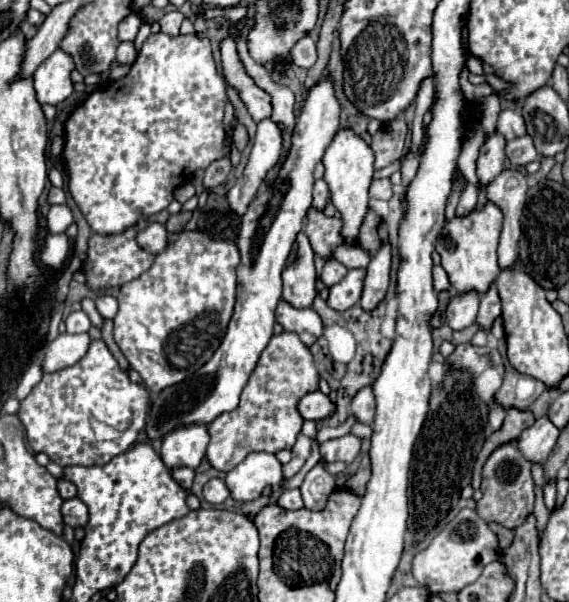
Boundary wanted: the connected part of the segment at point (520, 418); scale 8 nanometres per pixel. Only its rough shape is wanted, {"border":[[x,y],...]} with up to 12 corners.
{"border":[[508,409],[500,431],[478,453],[472,487],[478,497],[480,473],[490,453],[534,425],[530,411]]}

